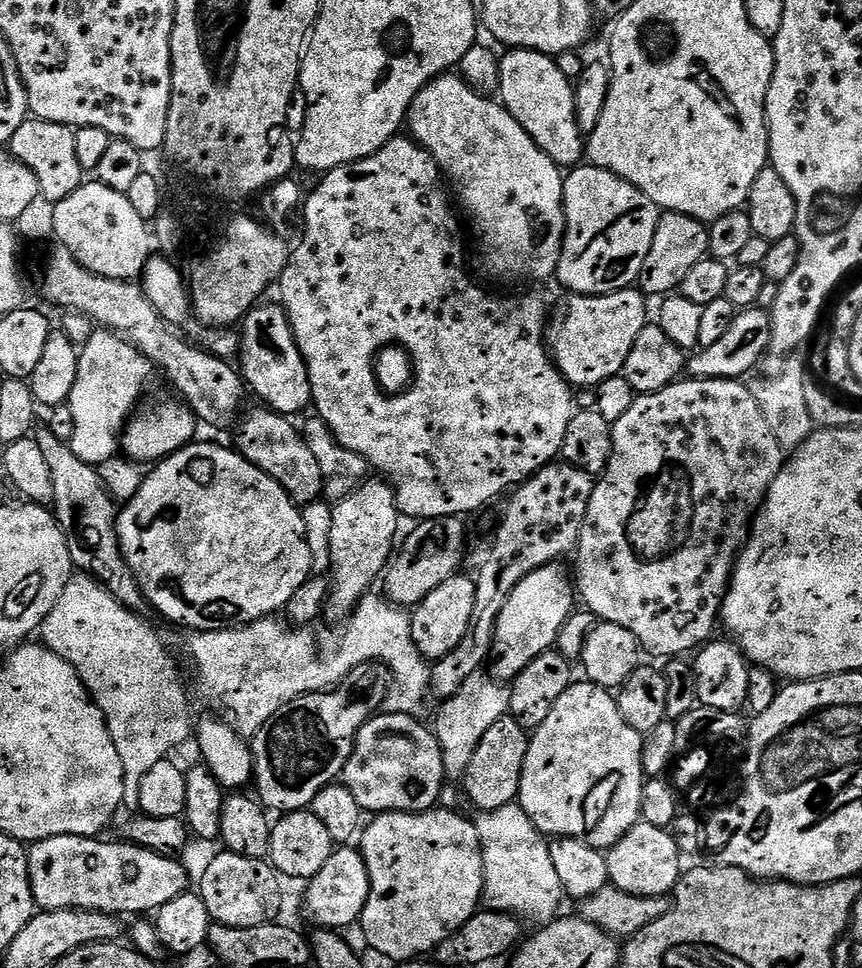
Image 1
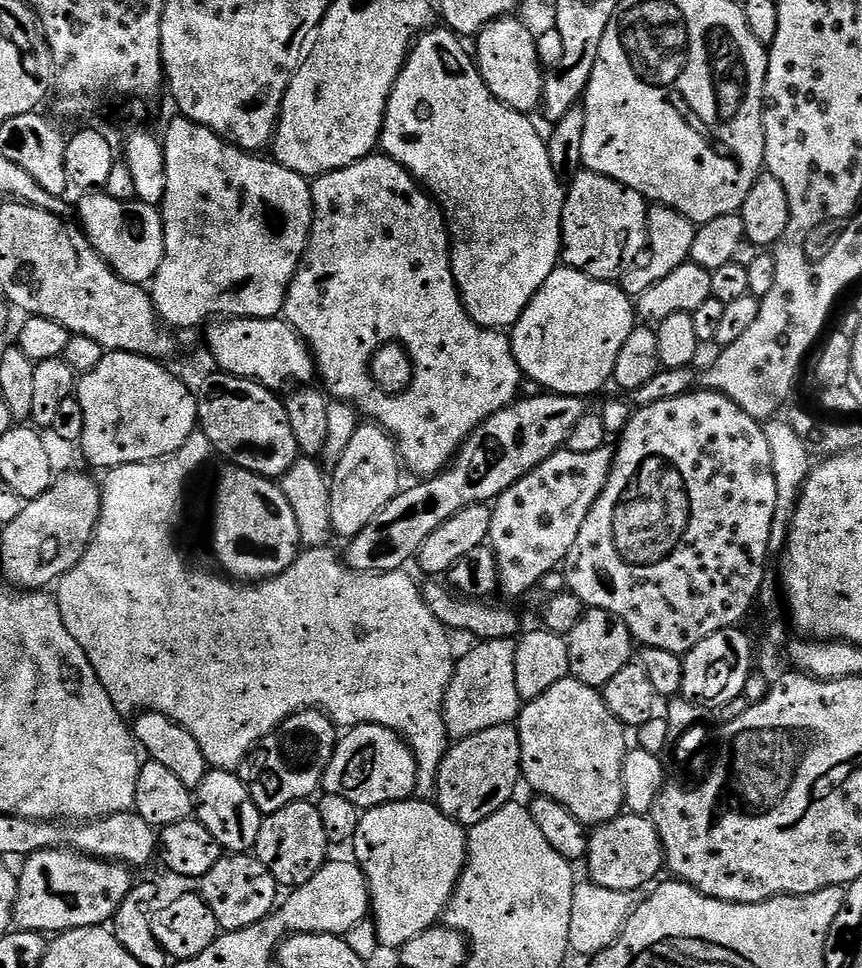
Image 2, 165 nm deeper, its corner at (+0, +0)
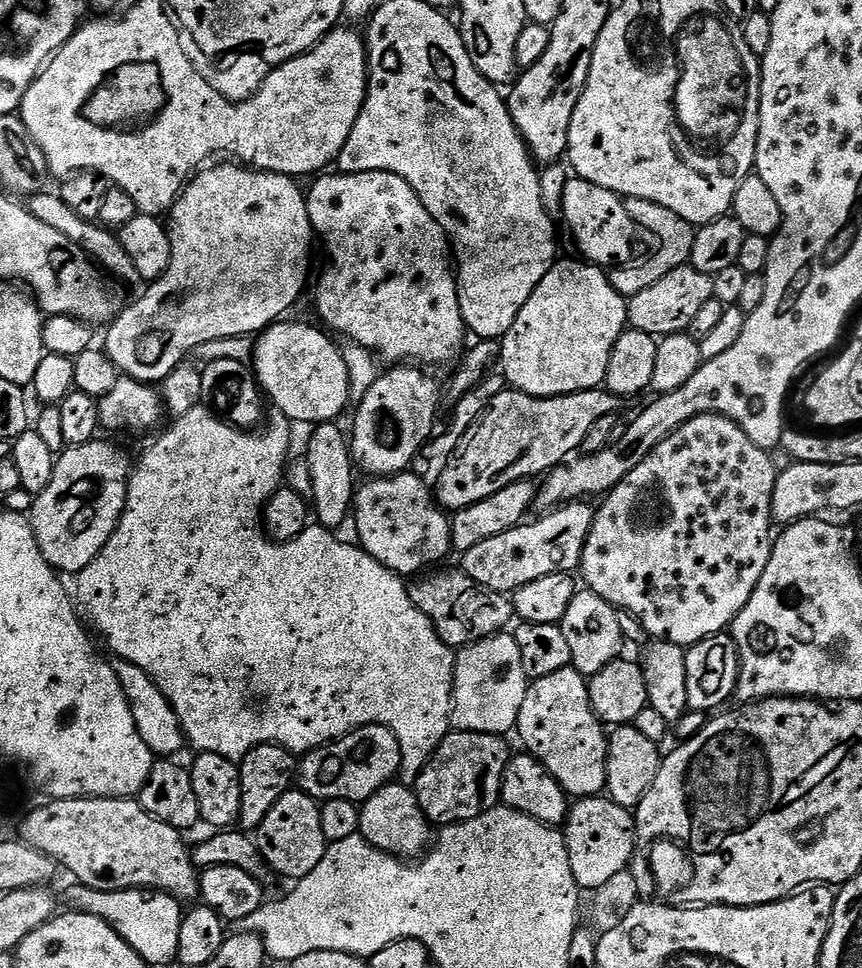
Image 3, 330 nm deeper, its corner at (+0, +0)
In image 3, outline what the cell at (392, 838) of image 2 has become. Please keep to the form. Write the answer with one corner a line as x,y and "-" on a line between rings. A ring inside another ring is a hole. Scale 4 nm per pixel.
393,782
378,790
360,808
360,831
369,844
381,848
390,856
416,858
429,847
430,821
418,802
415,791
407,784

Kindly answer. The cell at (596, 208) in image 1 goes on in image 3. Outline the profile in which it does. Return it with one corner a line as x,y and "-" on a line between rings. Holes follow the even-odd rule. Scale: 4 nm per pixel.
579,178
569,179
565,188
562,220
568,223
568,232
572,235
577,250
581,252
579,255
587,263
594,264
597,268
615,270
631,265
637,259
635,256
638,229
626,210
624,200
617,192
594,186
594,182

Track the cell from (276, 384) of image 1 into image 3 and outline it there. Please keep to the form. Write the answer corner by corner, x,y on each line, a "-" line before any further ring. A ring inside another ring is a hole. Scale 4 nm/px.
339,423
318,424
311,429
308,436
308,453
306,459
310,466
310,508
314,513
314,520
319,527
329,530
340,530
350,520
352,498
358,487
357,469
352,463
352,449
349,437
340,429

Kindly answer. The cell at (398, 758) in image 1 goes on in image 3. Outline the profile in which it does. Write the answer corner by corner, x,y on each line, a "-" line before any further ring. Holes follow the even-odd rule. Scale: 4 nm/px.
367,724
322,748
313,748
298,764
298,788
317,802
349,800
359,805
400,774
400,743
386,726

